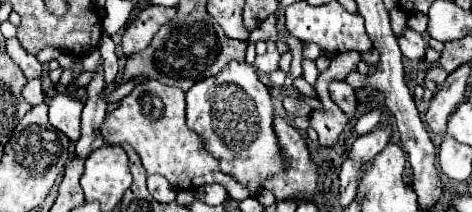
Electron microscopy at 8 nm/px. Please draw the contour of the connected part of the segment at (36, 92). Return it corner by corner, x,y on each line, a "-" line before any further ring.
37,77
37,79
33,79
33,81
29,81
29,83
25,85
23,97
25,97
27,103
31,103
31,105
39,105
39,103
43,101
43,81
41,81
41,77

